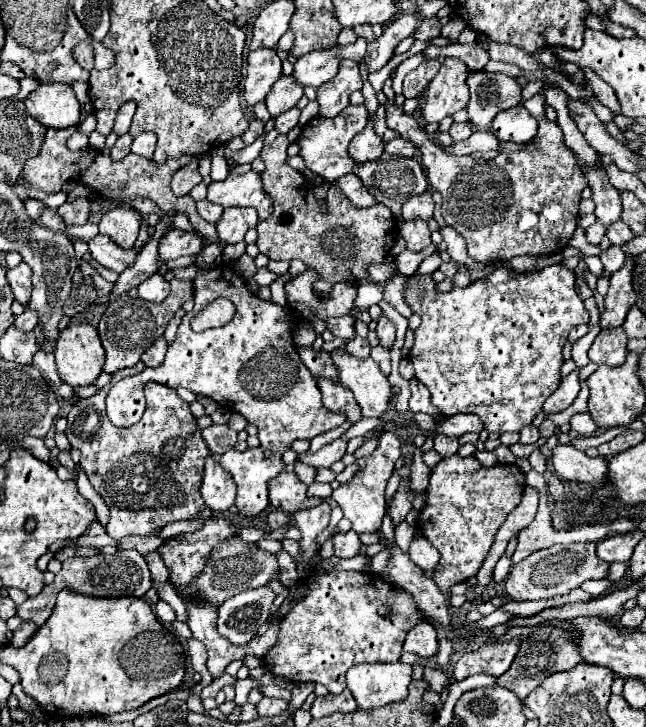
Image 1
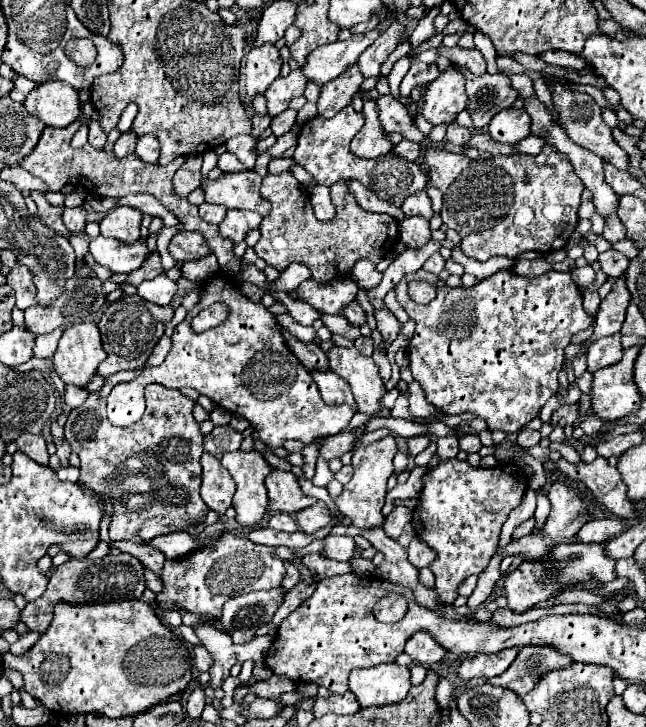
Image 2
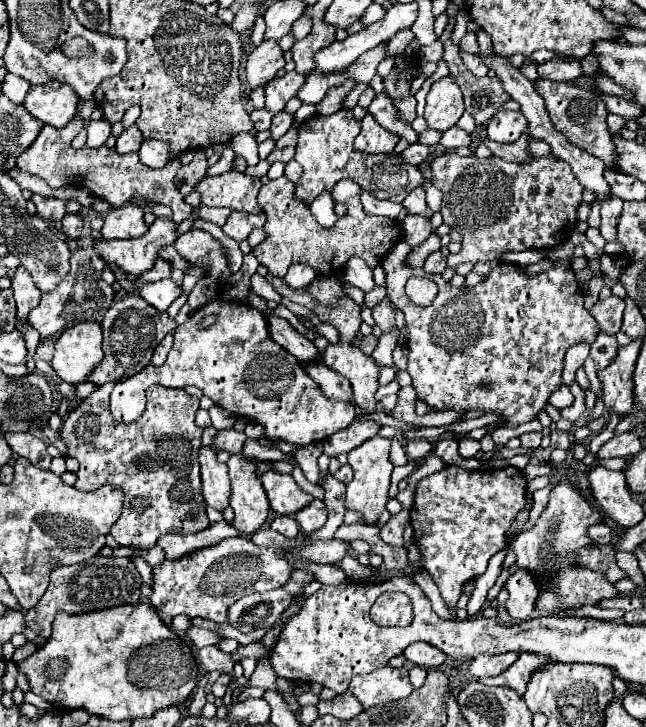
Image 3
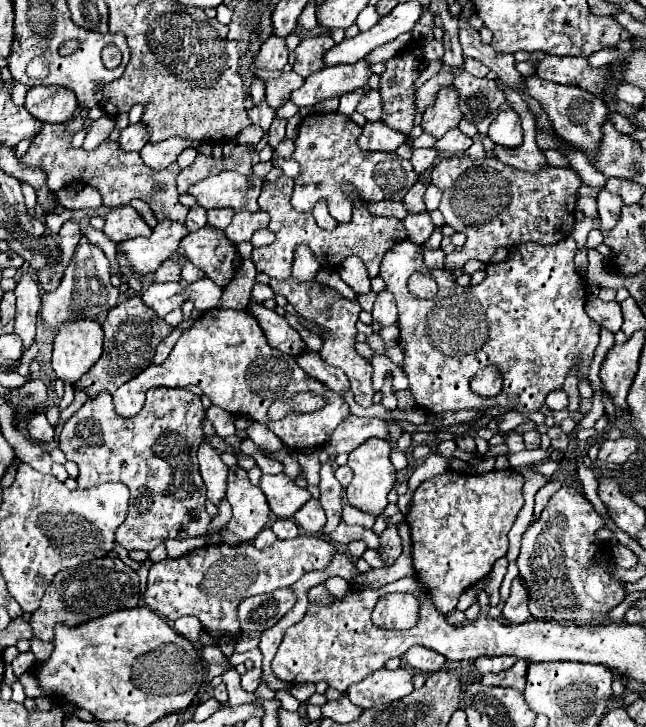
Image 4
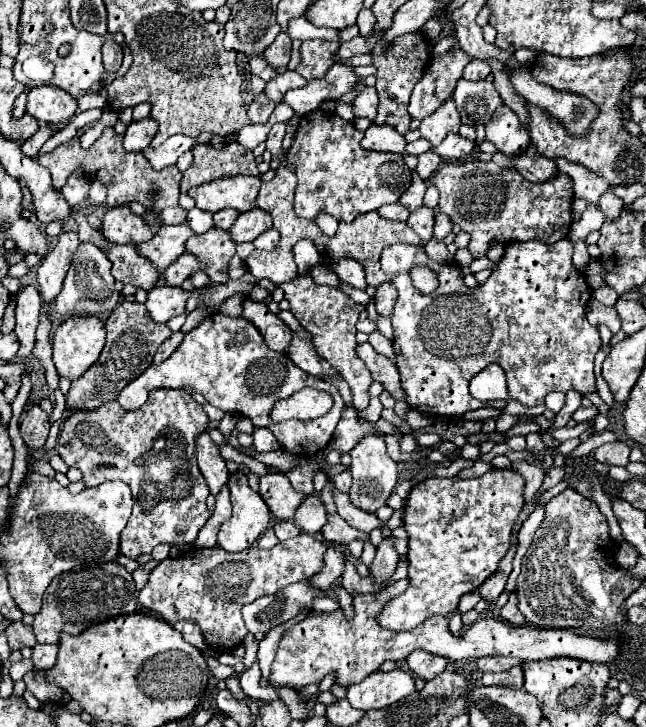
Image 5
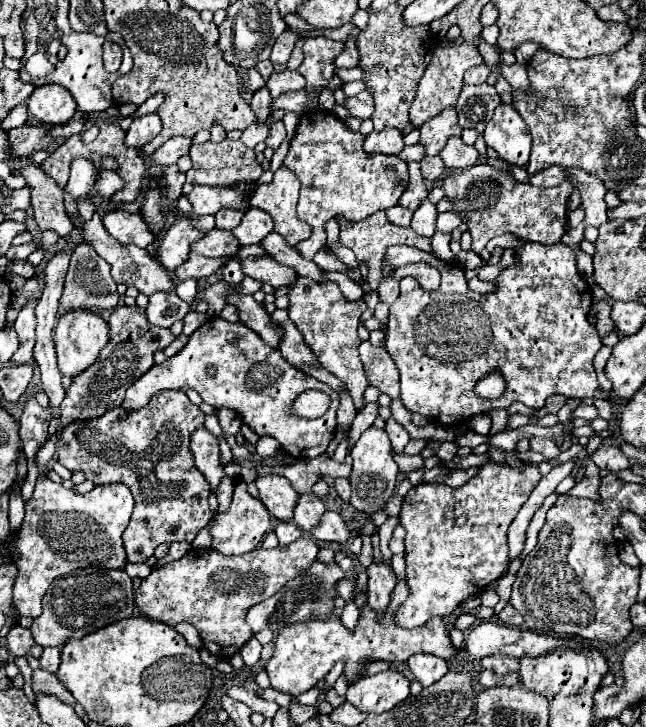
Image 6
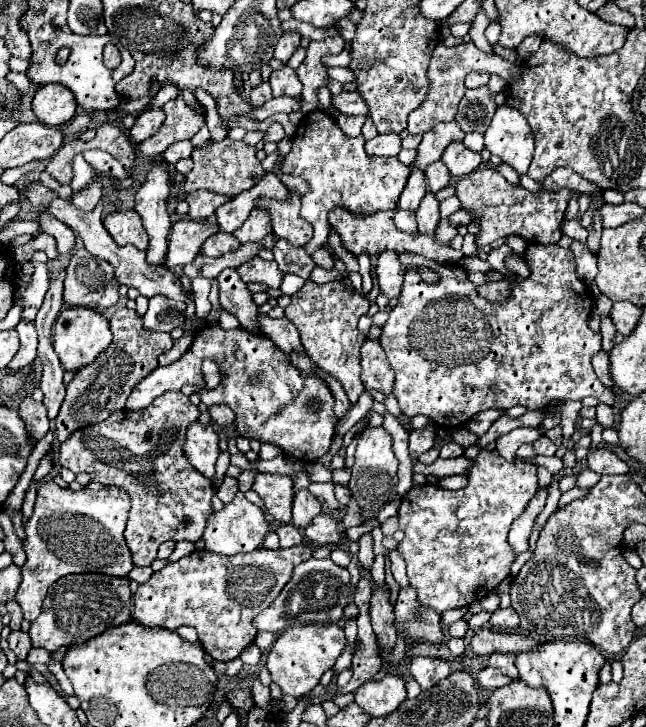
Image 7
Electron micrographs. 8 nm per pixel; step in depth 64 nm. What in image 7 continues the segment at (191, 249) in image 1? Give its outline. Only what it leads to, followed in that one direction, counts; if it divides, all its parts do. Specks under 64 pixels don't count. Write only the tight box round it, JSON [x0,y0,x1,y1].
[200,232,240,258]

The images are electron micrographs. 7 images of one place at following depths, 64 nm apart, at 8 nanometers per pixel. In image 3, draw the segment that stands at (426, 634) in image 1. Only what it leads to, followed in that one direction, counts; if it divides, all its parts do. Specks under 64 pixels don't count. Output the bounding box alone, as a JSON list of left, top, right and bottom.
[404,642,444,668]

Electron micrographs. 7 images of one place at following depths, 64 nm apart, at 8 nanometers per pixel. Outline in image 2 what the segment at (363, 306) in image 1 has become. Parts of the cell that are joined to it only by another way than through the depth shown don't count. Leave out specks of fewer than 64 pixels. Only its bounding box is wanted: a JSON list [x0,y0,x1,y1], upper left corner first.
[366,240,440,302]

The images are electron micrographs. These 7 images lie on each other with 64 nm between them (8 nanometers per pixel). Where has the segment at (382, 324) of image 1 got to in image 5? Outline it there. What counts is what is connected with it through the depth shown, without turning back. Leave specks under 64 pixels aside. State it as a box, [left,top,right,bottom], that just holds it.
[374,282,396,318]

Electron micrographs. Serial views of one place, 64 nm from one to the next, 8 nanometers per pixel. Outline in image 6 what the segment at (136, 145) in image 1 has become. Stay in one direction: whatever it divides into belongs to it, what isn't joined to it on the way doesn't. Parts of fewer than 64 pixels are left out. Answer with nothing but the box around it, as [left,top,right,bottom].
[150,136,192,166]

